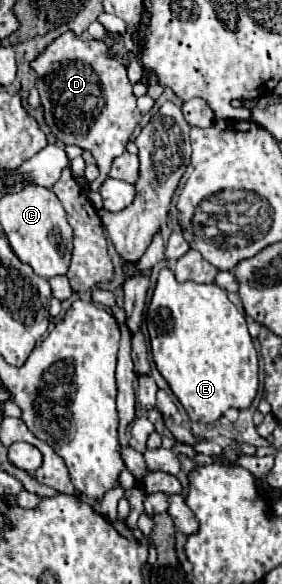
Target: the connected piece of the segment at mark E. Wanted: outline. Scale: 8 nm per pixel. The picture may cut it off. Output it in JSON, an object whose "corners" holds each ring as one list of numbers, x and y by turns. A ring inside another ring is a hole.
{"corners":[[162,269,158,275,158,285,154,289,146,327,150,333,152,357,156,361,158,371,168,381,174,395,184,405,188,417,192,421,214,423,220,419,230,407,246,409,256,397,259,387,258,353,254,349,254,341,248,333,248,323,242,311,228,299,228,293,218,285,198,285,192,281,178,283,170,269]]}

